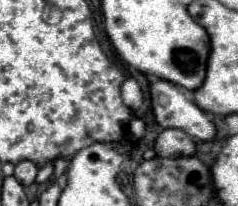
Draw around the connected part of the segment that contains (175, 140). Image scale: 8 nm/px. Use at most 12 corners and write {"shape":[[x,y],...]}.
{"shape":[[164,129],[154,151],[160,157],[194,155],[190,135]]}

